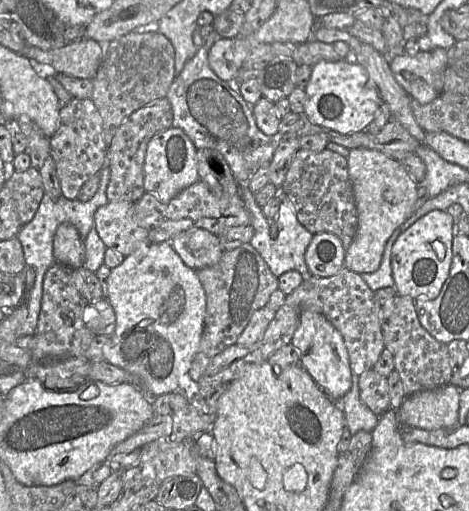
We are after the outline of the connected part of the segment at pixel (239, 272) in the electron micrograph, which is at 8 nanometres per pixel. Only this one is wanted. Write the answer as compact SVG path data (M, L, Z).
M250 243L224 251L216 265L197 270L197 276L206 295L206 314L200 347L188 371L189 376L194 382L199 381L215 356L228 346L237 343L238 337L247 326L253 313L265 306L271 294L279 288L278 277L270 271L262 256Z

